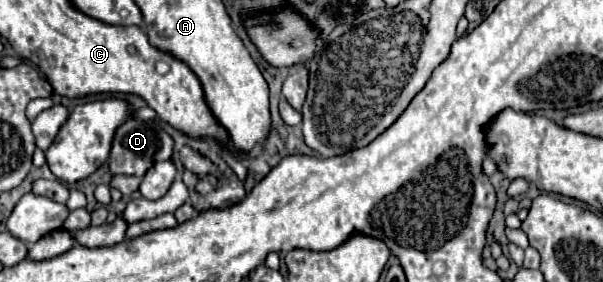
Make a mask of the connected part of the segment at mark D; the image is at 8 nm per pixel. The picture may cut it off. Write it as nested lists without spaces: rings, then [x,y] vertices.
[[[127,119],[115,131],[107,163],[109,163],[111,175],[135,175],[135,177],[143,177],[147,173],[147,169],[155,161],[167,161],[167,159],[171,159],[171,153],[173,153],[173,139],[161,129],[161,125],[157,121]]]

